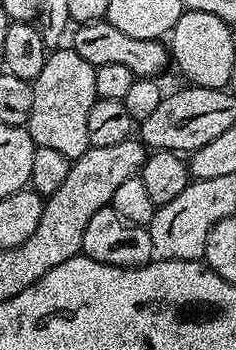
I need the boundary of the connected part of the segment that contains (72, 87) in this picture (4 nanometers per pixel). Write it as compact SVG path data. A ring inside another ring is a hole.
M72 49L50 50L39 77L32 80L33 100L27 130L36 146L55 149L70 161L87 153L90 147L87 117L91 114L91 105L95 105L98 99L95 93L96 72L96 67L83 61L83 57L79 57L79 53Z

